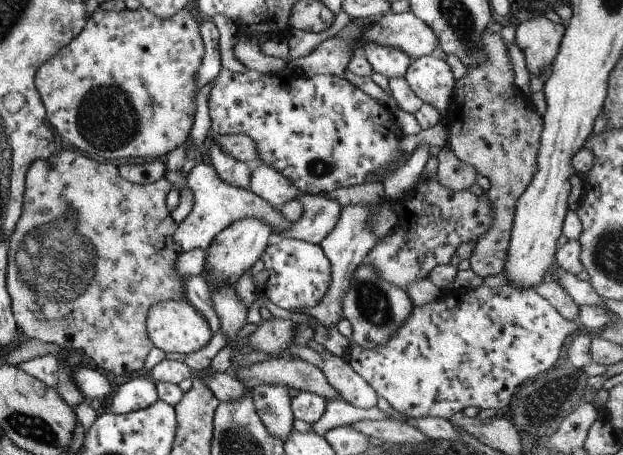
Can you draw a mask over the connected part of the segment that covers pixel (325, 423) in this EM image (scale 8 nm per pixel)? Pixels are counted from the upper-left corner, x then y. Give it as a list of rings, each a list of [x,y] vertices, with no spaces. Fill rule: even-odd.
[[[329,399],[327,401],[327,411],[317,423],[311,424],[313,431],[318,435],[325,436],[331,429],[347,426],[357,421],[387,419],[388,415],[378,407],[373,409],[359,409],[346,403],[344,400]]]

